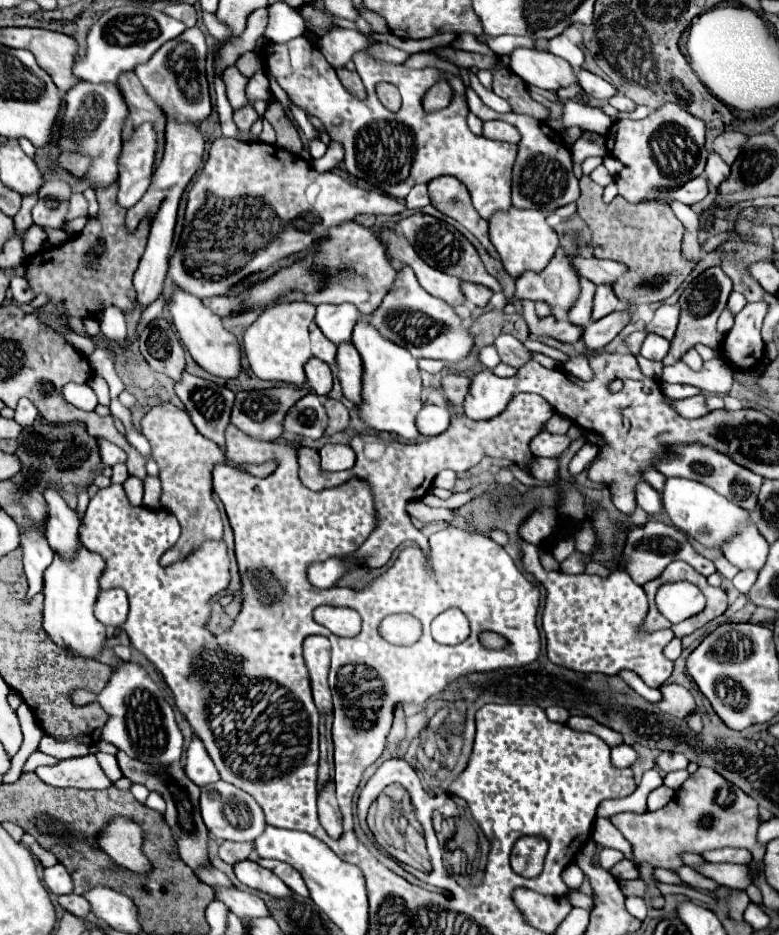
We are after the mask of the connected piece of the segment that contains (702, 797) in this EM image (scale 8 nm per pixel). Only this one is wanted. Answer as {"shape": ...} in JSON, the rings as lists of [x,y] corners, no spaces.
{"shape":[[[699,767],[691,774],[682,783],[682,793],[674,795],[674,799],[662,809],[642,815],[618,813],[610,821],[632,845],[636,869],[646,863],[654,869],[662,867],[676,871],[684,865],[682,853],[704,853],[720,847],[746,847],[754,851],[758,847],[758,803],[740,787],[705,767]]]}

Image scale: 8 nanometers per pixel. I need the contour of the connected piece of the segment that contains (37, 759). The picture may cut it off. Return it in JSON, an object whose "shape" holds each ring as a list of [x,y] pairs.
{"shape":[[[36,750],[28,757],[23,766],[22,773],[34,772],[39,766],[54,765],[54,763],[58,763],[58,759]]]}

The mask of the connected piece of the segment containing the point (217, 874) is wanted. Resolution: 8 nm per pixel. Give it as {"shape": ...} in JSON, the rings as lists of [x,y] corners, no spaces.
{"shape":[[[212,867],[212,871],[208,871],[208,869],[202,869],[202,871],[196,871],[196,875],[206,883],[206,885],[210,885],[210,887],[228,887],[228,889],[232,889],[234,885],[232,885],[232,881],[222,873],[222,871],[218,871],[218,869],[214,869]]]}

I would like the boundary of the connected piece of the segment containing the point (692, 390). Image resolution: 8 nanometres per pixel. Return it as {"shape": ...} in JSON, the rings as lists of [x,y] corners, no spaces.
{"shape":[[[662,381],[662,389],[664,389],[664,395],[670,397],[670,399],[686,399],[686,397],[694,397],[700,393],[698,387],[692,387],[692,385],[672,385],[672,383],[666,383]]]}

